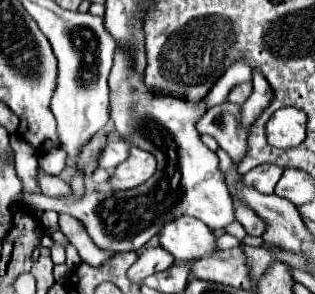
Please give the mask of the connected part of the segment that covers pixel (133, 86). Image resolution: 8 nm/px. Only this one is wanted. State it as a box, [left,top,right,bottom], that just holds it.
[24,48,252,254]

